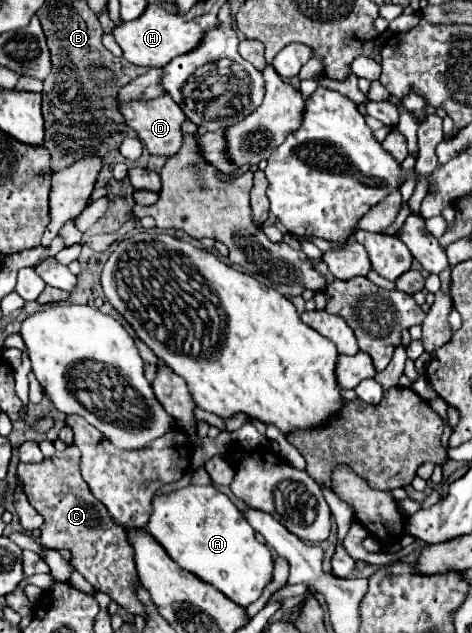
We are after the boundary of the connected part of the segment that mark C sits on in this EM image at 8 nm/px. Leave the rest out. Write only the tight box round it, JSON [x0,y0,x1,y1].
[17,446,143,616]

